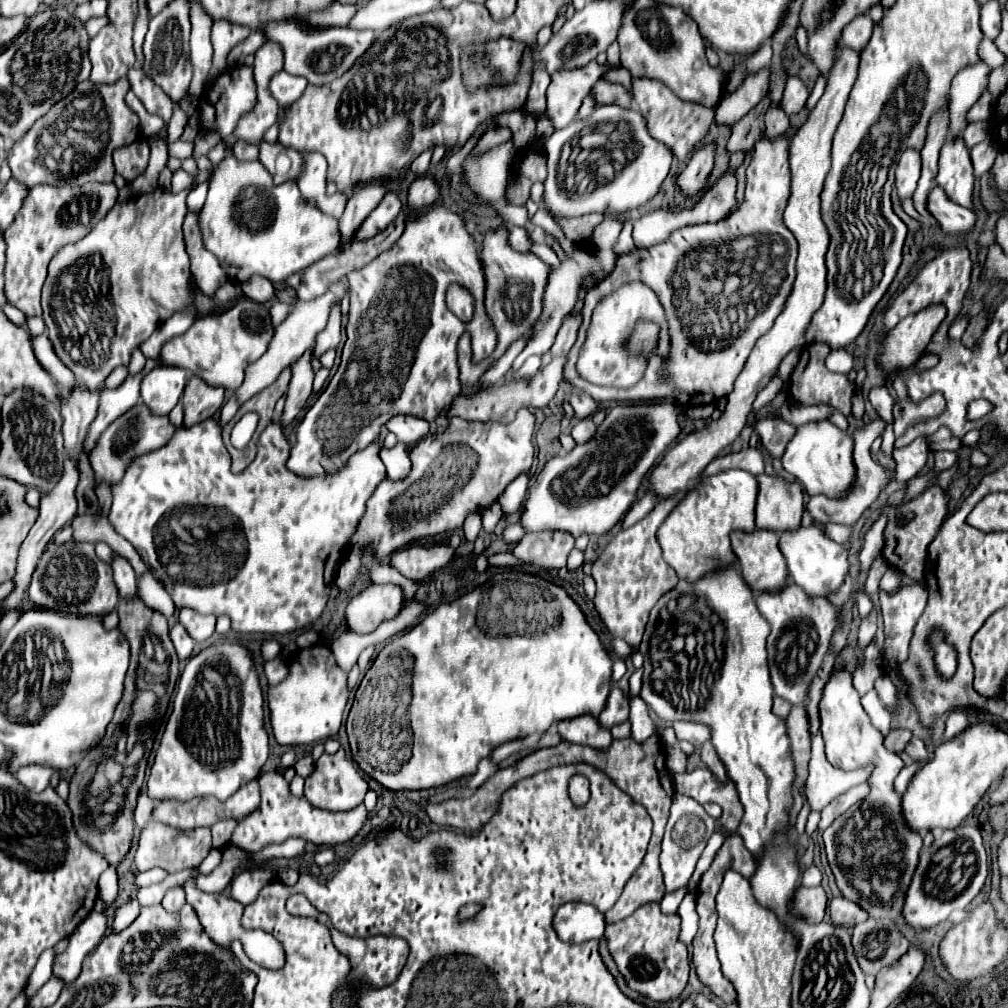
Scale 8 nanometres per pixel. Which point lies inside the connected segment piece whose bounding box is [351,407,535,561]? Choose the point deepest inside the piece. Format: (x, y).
(464, 470)

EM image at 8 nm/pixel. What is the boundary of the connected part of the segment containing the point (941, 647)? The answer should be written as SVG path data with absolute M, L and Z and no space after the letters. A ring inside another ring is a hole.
M935 631L929 637L930 645L934 651L934 661L937 671L943 679L951 679L957 669L957 657L955 651L945 643L943 638L937 638Z

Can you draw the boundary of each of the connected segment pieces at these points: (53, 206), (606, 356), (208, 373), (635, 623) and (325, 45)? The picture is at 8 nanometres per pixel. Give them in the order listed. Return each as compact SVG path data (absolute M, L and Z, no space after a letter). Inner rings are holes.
M103 183L97 187L97 197L77 197L71 187L37 185L29 189L15 223L3 233L7 243L5 265L5 295L7 301L21 309L27 317L41 317L41 287L47 279L47 265L51 257L67 243L77 243L89 229L99 223L117 201L117 187Z
M627 283L607 295L593 311L591 325L587 329L587 339L579 351L577 373L585 381L603 387L633 387L635 383L639 383L641 379L637 379L637 375L643 377L647 357L643 353L631 353L629 339L633 335L637 319L655 322L661 330L656 351L659 355L665 355L669 349L669 331L665 315L661 315L661 311L663 307L657 295L643 283Z
M251 299L237 301L227 311L197 317L195 323L183 335L169 339L161 351L161 363L183 367L191 375L201 377L213 387L237 391L239 375L243 377L247 361L255 361L259 359L259 355L263 355L263 351L267 351L271 335L273 325L267 307Z
M683 493L671 495L667 499L661 499L651 513L647 513L637 525L619 531L609 545L599 553L599 557L593 563L593 579L597 583L597 595L593 599L593 605L605 623L605 627L615 635L623 637L633 649L639 647L649 611L653 605L669 593L679 577L675 571L663 561L661 547L657 543L657 529L667 519L667 515L673 511L673 507L679 503Z
M283 19L283 21L269 21L259 27L263 31L263 37L267 41L273 41L281 45L285 65L283 69L291 75L305 77L309 83L331 83L333 79L341 77L363 51L375 41L375 31L371 29L351 29L351 27L325 27L325 29L315 29L309 31L305 25L301 25L295 19Z

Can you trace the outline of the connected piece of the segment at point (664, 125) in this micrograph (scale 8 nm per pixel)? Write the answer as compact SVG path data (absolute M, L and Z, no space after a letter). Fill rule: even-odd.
M633 77L633 87L631 87L633 99L641 111L641 115L647 121L647 129L651 137L667 143L675 157L679 161L687 161L689 155L695 151L695 147L701 143L701 139L707 135L709 125L713 123L715 109L707 109L699 103L687 103L675 97L675 93L661 81L647 79L647 77Z

